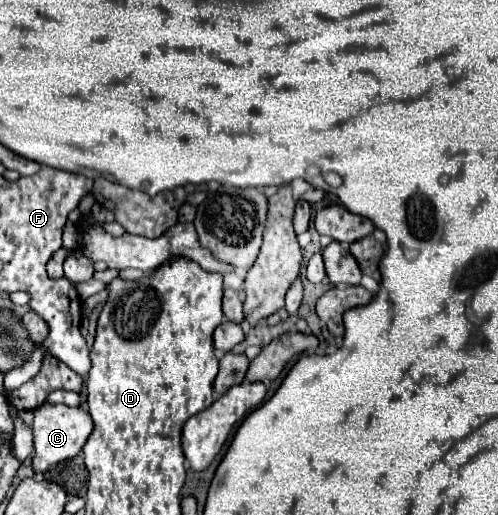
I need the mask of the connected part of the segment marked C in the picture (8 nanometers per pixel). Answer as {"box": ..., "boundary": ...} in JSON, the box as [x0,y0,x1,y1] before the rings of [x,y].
{"box":[32,404,94,472],"boundary":[[[42,404],[40,408],[36,408],[34,410],[34,424],[32,424],[32,430],[34,430],[32,470],[34,472],[48,472],[50,468],[58,466],[60,462],[78,456],[84,442],[92,434],[92,428],[94,428],[92,418],[82,408],[70,408],[64,404],[58,404],[58,406]]]}

